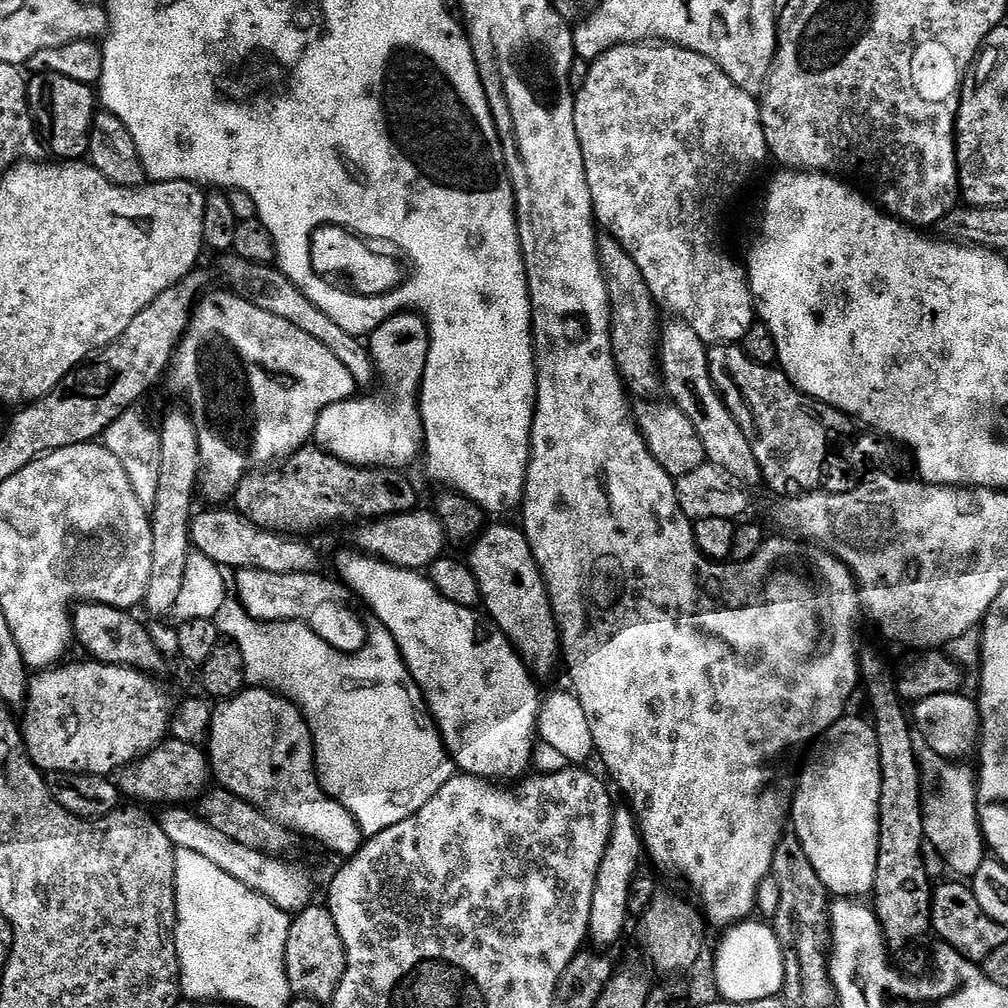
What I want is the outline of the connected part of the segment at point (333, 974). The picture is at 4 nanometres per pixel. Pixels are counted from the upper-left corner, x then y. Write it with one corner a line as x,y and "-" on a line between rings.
309,906
293,919
289,930
289,940
284,947
284,969
288,971
288,988
296,991
304,998
311,998
317,1002
327,1001
336,993
336,986
340,983
342,970
348,967
348,953
344,951
344,943
340,937
338,926
329,914
327,907

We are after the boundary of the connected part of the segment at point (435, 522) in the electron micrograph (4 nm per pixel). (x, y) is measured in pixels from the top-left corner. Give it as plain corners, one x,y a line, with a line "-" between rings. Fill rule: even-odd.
432,510
398,513
387,519
374,519
357,528
360,529
356,532
355,547
361,553
375,556
376,559
384,561
385,564
392,564
396,568
428,570
436,560
445,555
444,522

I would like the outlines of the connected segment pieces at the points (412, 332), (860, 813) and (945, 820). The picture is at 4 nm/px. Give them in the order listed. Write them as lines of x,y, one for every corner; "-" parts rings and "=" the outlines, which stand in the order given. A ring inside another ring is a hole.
411,310
407,312
400,312
396,316
391,316
390,319
384,320
383,323
379,324
375,331
369,333
368,336
368,349
372,356
372,363
374,365
375,371
377,373
382,372
382,378
388,388
388,397
384,396
368,396
372,394
364,394
361,400
356,400
357,398
349,398
343,400
340,404
332,404
327,410
320,413
320,418
316,422
316,431
314,433
314,440
317,445
324,449
332,456
336,456
339,459
344,460
346,463
360,465
363,468
384,468
393,470
404,470
407,464
412,464
416,460
416,455
421,455
422,452
422,441
424,439
424,423
421,420
420,405
418,399
418,387
419,382
422,378
422,373
425,370
425,362
428,357
428,325
427,321
424,319
420,313
415,313
=
845,715
819,737
808,765
798,772
798,780
806,780
810,792
794,792
790,800
790,826
792,830
800,827
797,836
816,832
816,824
820,824
818,830
822,832
826,832
826,824
830,826
830,844
826,838
822,842
818,838
810,842
814,850
805,854
814,873
836,898
864,898
875,889
880,853
882,774
878,738
875,727
867,719
859,720
852,715
=
929,748
917,749
916,760
920,768
924,839
956,873
962,875
959,877
972,878
986,859
986,845
977,814
978,785
975,771

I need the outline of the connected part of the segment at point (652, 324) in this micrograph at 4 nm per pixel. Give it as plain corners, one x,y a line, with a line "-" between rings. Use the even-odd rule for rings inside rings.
607,234
597,235
596,249
601,262
601,270
604,271
608,281
610,310
612,311
612,357
616,359
616,368
620,372
620,378
629,389
632,388
640,396
652,396
662,388
662,376
658,371
658,345
662,335
662,320
656,317
658,305
652,299
650,286
646,286
646,278
642,278
642,270
638,270
638,262
626,254
626,250
617,240

